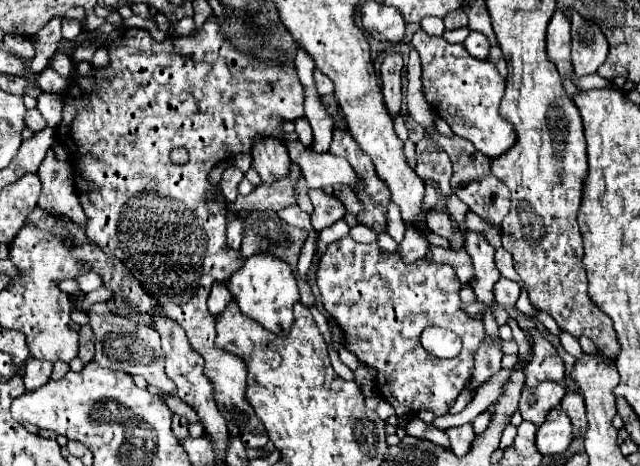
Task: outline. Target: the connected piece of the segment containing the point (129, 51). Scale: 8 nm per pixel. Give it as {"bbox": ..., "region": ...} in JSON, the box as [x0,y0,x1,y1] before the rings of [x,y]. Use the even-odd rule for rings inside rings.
{"bbox":[55,17,305,447],"region":[[[209,17],[207,23],[193,35],[193,37],[167,37],[163,43],[157,43],[149,31],[145,29],[127,29],[125,35],[121,37],[113,37],[113,39],[105,39],[105,41],[81,41],[77,47],[73,47],[69,51],[69,59],[73,63],[81,63],[81,61],[91,61],[93,53],[99,49],[99,47],[107,47],[109,51],[109,65],[105,67],[91,67],[91,71],[85,75],[85,77],[79,77],[79,75],[73,75],[69,77],[69,87],[67,91],[63,93],[63,119],[61,123],[57,125],[55,129],[55,135],[57,135],[57,143],[61,143],[63,147],[69,149],[69,155],[71,155],[71,165],[73,165],[73,179],[75,179],[75,189],[77,189],[77,197],[79,197],[79,203],[87,215],[87,237],[91,239],[91,243],[95,243],[103,253],[113,253],[127,269],[137,269],[135,271],[135,279],[141,281],[143,285],[147,285],[147,289],[157,297],[163,313],[177,321],[183,331],[187,333],[187,339],[189,339],[189,345],[205,359],[205,367],[203,367],[203,373],[209,381],[213,381],[213,397],[215,397],[215,403],[219,407],[219,411],[223,413],[225,421],[227,421],[227,429],[229,429],[229,435],[231,437],[239,437],[243,441],[245,447],[265,447],[269,437],[265,433],[265,427],[261,423],[261,419],[253,413],[253,407],[249,405],[249,401],[245,401],[245,385],[247,385],[247,365],[243,363],[241,357],[229,353],[229,351],[221,351],[221,349],[215,349],[213,341],[217,337],[215,333],[215,317],[209,313],[207,309],[207,299],[209,299],[209,293],[211,293],[211,287],[215,283],[227,283],[231,273],[235,273],[237,269],[243,267],[245,263],[245,257],[239,253],[239,251],[233,251],[227,241],[225,241],[225,215],[227,215],[227,207],[225,207],[225,197],[221,197],[221,193],[217,191],[213,197],[209,197],[211,189],[215,189],[211,183],[209,183],[209,171],[223,159],[223,157],[233,157],[237,153],[249,153],[251,147],[253,147],[253,141],[257,137],[269,137],[273,135],[283,121],[295,121],[299,117],[303,117],[303,99],[305,99],[305,93],[303,93],[303,87],[299,83],[299,77],[297,77],[297,71],[295,67],[285,67],[285,65],[271,65],[271,63],[263,63],[259,61],[257,57],[253,55],[247,55],[247,53],[241,53],[237,51],[229,41],[223,39],[221,31],[219,31],[219,25],[215,21],[215,17]],[[175,147],[185,147],[187,153],[189,153],[189,161],[183,163],[183,165],[177,165],[171,161],[171,151]]]}

